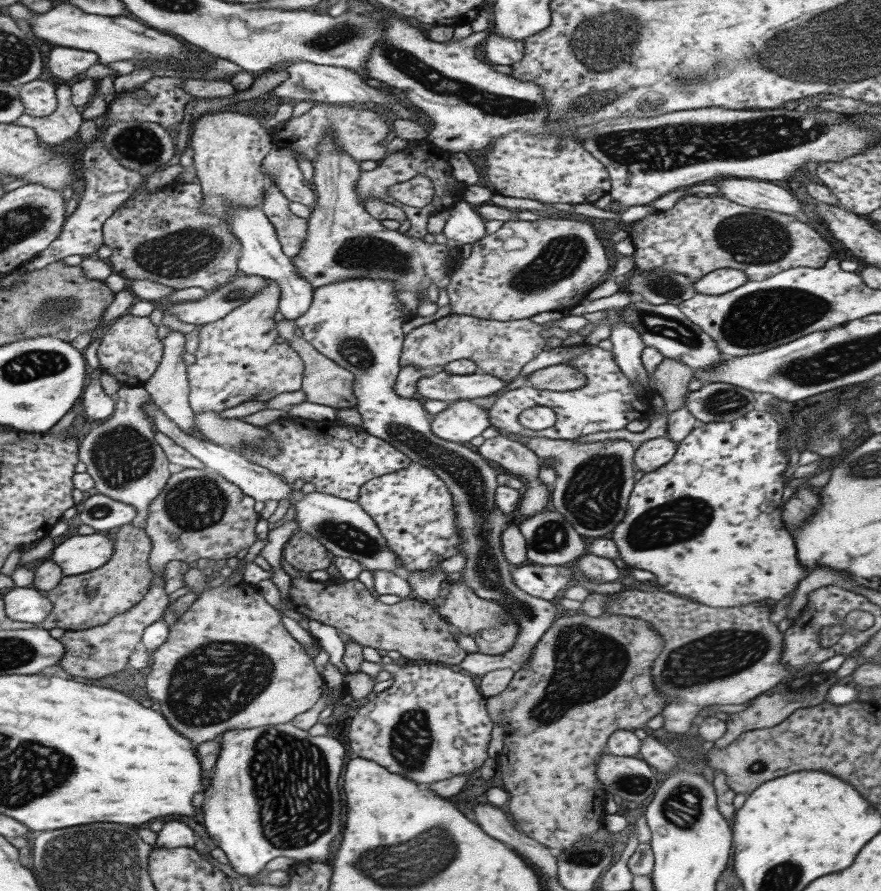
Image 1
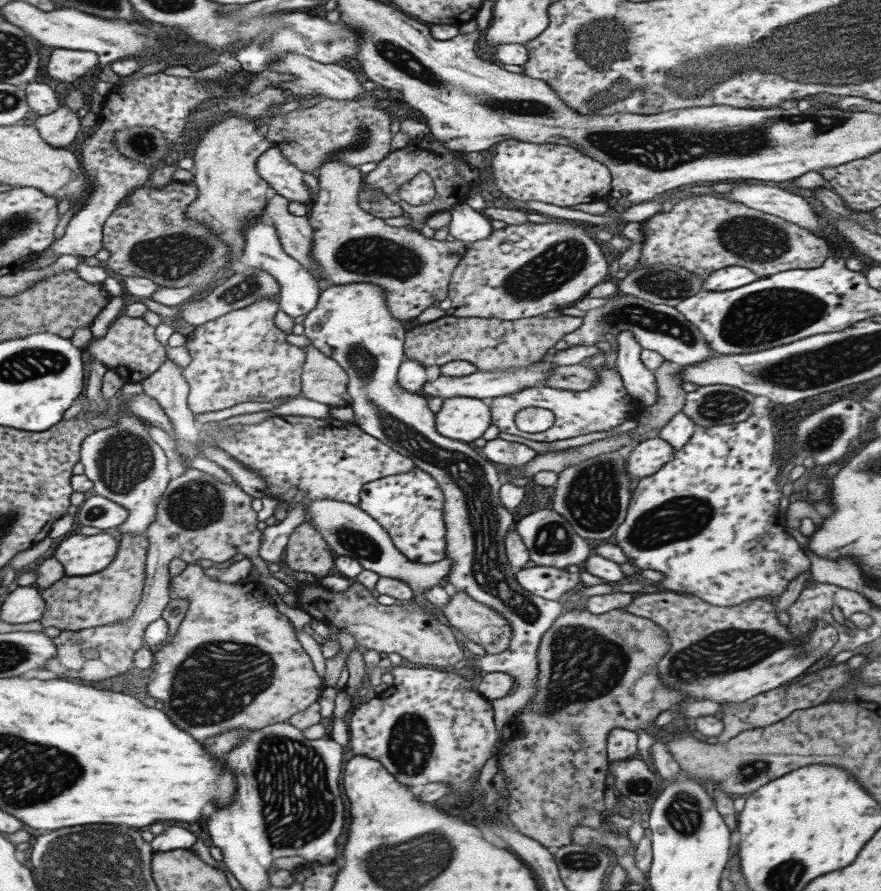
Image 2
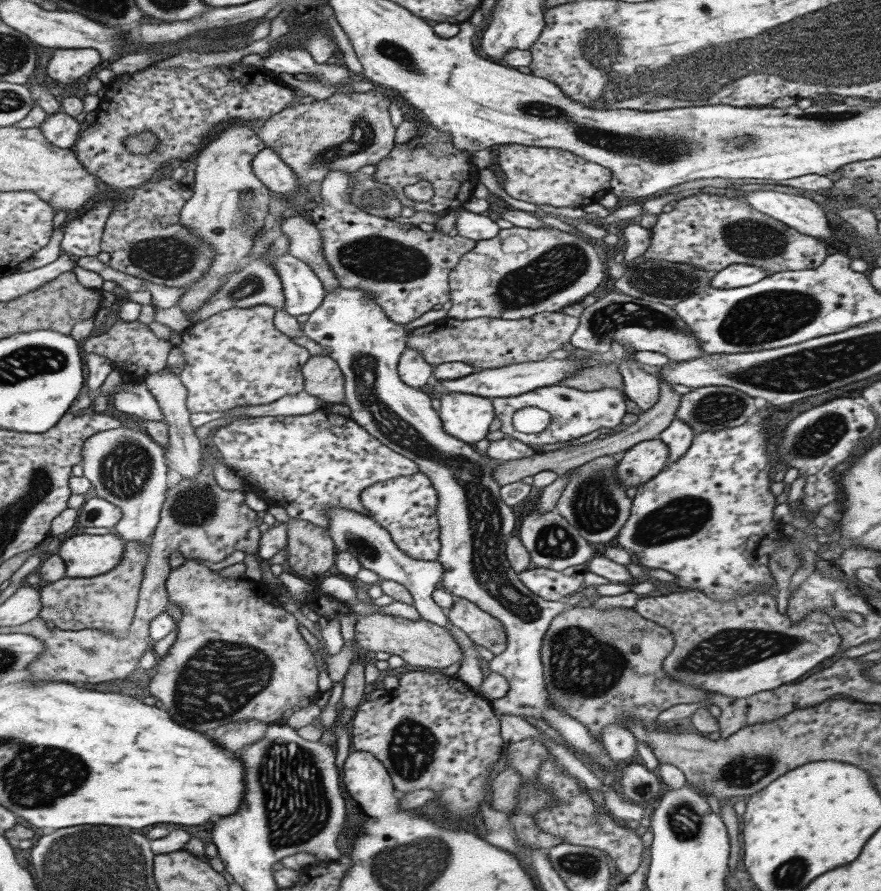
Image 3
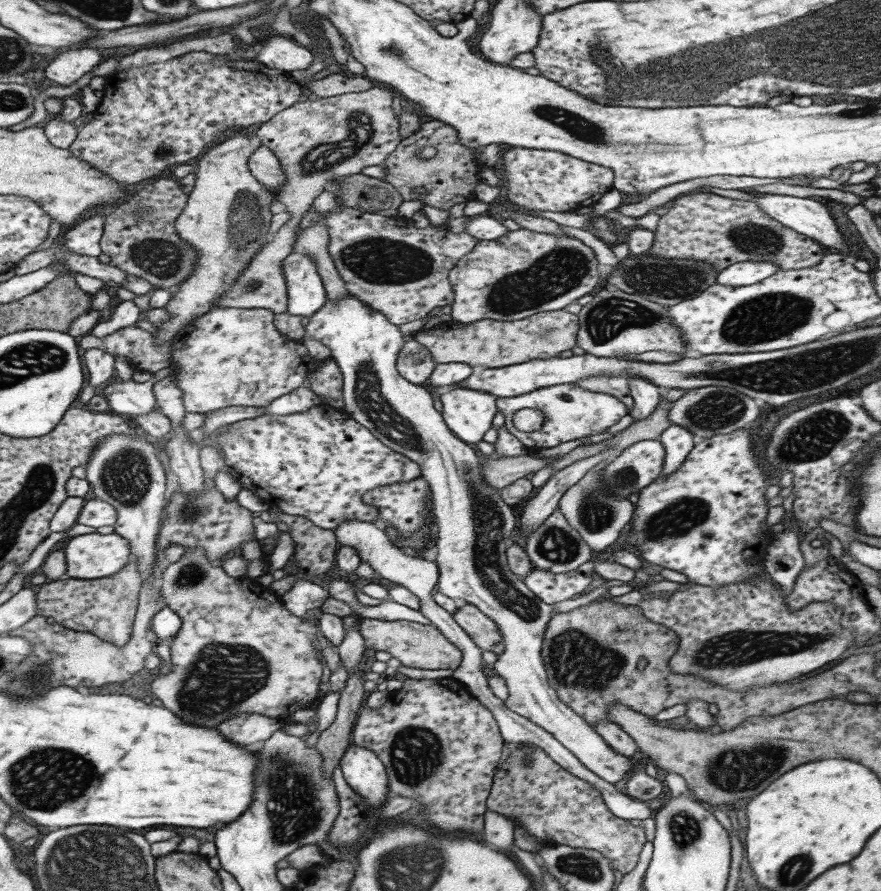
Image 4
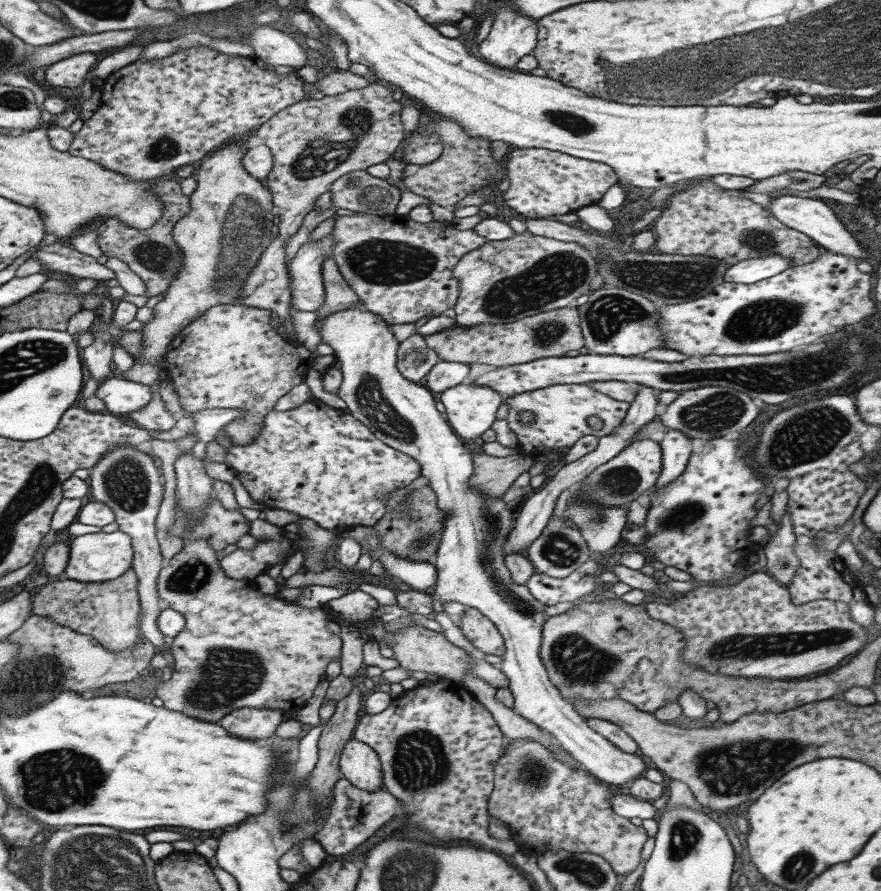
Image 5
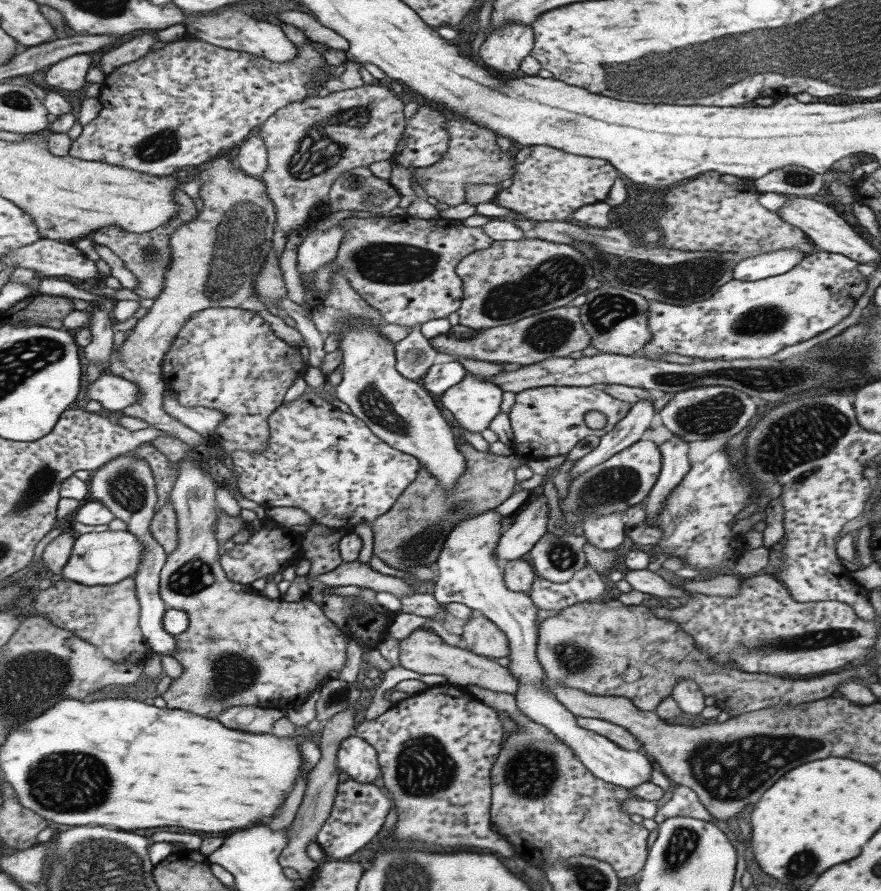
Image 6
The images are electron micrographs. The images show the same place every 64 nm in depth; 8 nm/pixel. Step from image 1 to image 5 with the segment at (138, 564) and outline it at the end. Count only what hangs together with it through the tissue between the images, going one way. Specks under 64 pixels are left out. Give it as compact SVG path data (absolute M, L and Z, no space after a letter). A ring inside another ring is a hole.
M134 568L124 575L106 582L78 582L59 577L52 579L33 602L33 614L52 618L56 624L71 628L74 632L92 636L108 652L124 652L136 646L141 605L138 594L138 576Z

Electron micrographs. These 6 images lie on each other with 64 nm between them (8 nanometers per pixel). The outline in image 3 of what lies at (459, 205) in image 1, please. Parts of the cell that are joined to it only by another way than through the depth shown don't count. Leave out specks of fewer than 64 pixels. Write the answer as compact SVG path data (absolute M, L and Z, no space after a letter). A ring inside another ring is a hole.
M464 206L456 211L458 216L454 228L458 230L460 236L479 241L496 236L501 230L496 223L496 218L490 213L470 212Z

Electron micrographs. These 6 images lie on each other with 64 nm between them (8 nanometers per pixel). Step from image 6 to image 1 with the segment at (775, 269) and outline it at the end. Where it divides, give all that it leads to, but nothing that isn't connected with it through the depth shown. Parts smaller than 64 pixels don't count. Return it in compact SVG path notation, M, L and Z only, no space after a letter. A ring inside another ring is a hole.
M721 268L697 278L694 289L700 294L721 295L733 291L748 281L748 275L742 269Z

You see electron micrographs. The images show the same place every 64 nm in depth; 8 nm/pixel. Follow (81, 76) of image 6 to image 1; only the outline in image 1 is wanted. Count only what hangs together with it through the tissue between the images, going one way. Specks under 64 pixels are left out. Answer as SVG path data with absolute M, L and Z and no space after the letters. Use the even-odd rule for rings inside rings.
M54 46L48 58L48 70L54 76L70 81L78 74L88 70L90 66L94 66L99 60L100 58L95 52Z

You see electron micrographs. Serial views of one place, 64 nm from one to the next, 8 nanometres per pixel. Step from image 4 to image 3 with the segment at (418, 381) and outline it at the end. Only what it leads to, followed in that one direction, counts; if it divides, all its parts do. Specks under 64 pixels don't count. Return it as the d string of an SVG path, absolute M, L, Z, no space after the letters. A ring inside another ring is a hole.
M407 347L399 359L397 371L407 386L426 389L428 378L432 376L432 365L426 361L420 350Z

